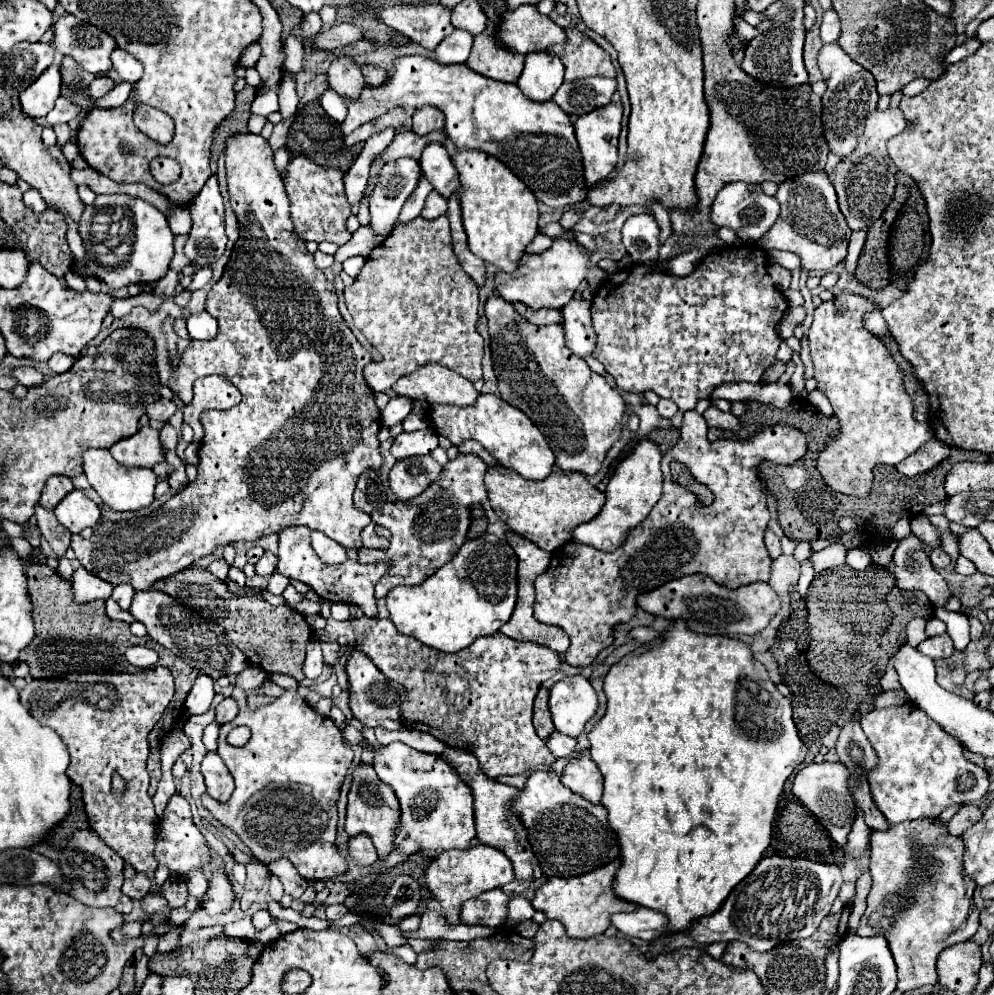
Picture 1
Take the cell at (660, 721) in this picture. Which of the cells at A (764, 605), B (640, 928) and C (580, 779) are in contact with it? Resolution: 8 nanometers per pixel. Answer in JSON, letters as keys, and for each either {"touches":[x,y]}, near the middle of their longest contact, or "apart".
{"A":{"touches":[694,631]},"B":{"touches":[658,912]},"C":{"touches":[600,774]}}

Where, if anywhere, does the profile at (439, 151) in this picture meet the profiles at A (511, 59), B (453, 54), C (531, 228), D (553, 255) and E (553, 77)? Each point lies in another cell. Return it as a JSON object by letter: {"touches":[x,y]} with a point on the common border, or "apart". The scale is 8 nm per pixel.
{"A":"apart","B":"apart","C":{"touches":[457,171]},"D":"apart","E":"apart"}

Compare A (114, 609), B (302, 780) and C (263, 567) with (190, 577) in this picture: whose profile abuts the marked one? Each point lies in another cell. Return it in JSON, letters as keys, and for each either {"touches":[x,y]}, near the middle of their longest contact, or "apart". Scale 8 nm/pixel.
{"A":"apart","B":{"touches":[257,666]},"C":"apart"}

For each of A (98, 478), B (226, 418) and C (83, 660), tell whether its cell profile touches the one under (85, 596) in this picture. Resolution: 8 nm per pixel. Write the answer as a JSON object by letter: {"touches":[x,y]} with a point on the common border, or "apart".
{"A":"apart","B":{"touches":[97,575]},"C":{"touches":[81,603]}}

